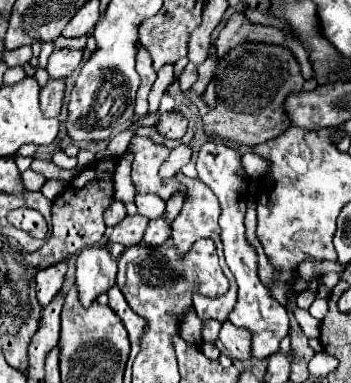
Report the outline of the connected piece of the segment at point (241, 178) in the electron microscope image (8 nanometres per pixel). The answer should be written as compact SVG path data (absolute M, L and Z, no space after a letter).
M214 139L202 145L196 161L198 177L204 185L208 185L214 195L220 201L222 215L220 215L220 227L222 227L222 243L224 243L224 257L234 273L234 279L238 283L238 299L228 315L228 321L236 327L244 327L252 331L252 357L266 359L272 353L280 349L280 341L288 333L288 313L282 305L278 305L276 299L268 295L268 289L262 285L256 273L256 253L246 243L246 229L244 229L244 213L246 213L246 189L248 189L248 175L242 167L242 153L234 147L228 147L222 139Z

